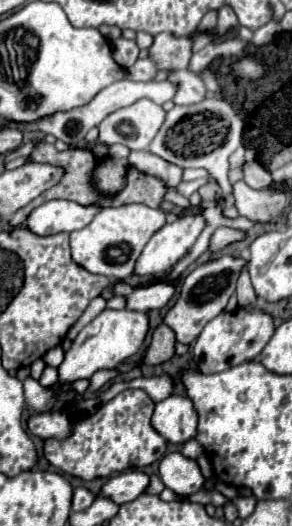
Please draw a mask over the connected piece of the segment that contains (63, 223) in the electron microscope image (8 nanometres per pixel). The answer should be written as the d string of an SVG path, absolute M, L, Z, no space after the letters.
M48 201L36 207L30 215L26 225L36 233L36 235L54 235L54 233L72 233L76 229L86 227L96 213L102 209L98 203L90 205L80 205L74 201Z

